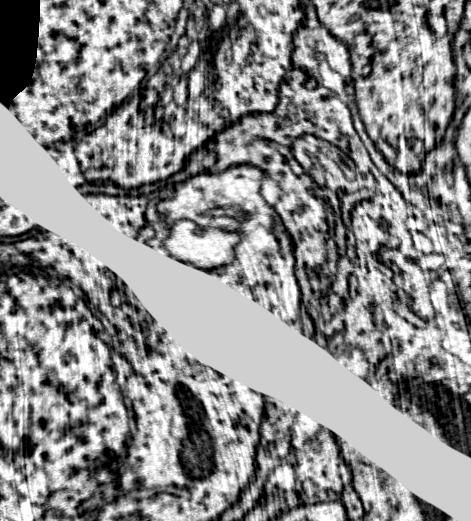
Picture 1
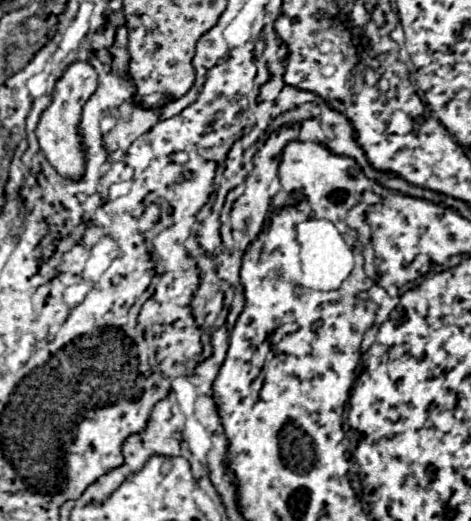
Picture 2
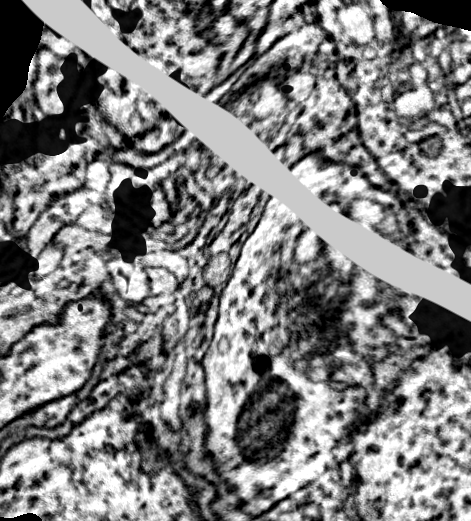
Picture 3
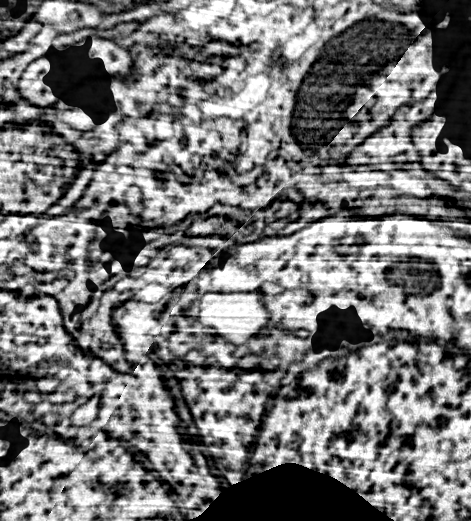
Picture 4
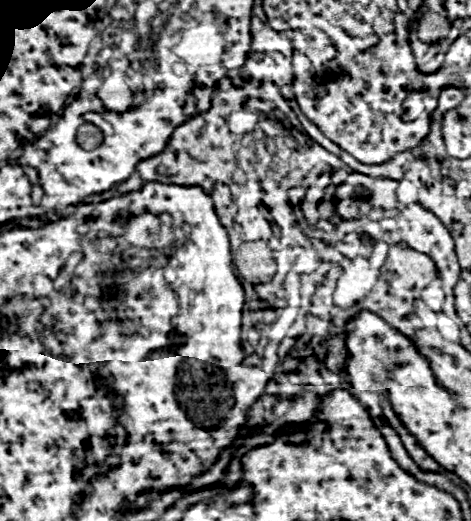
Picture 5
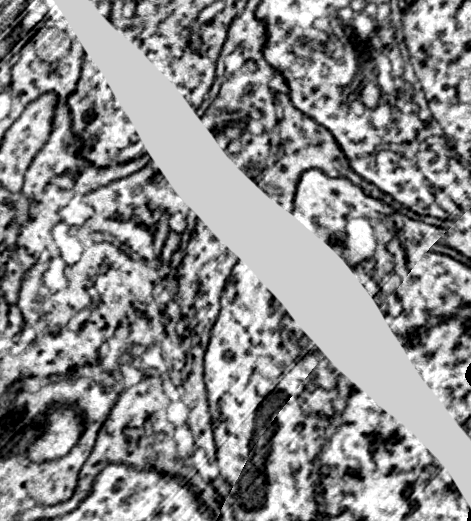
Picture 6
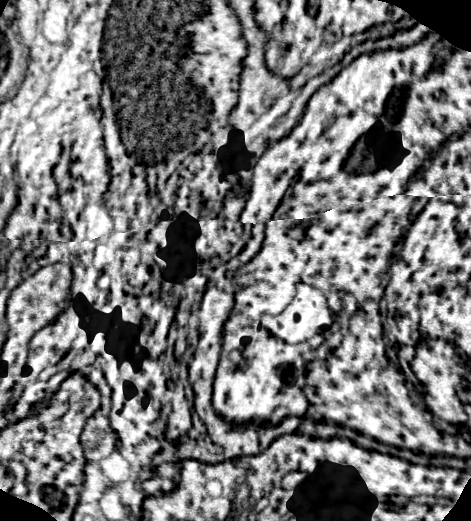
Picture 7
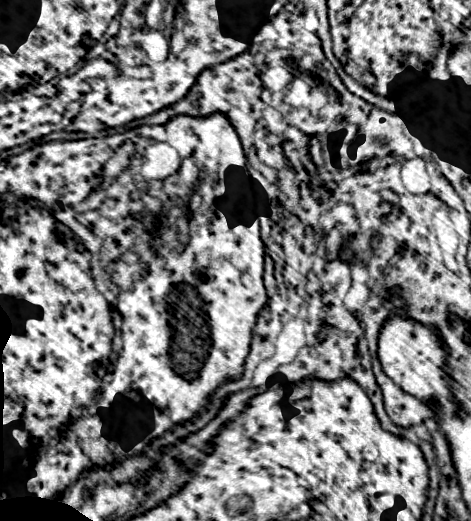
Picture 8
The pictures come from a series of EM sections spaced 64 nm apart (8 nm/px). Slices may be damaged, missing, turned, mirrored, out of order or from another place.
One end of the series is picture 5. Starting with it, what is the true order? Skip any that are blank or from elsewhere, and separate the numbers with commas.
5, 3, 8, 6, 1, 4, 2, 7

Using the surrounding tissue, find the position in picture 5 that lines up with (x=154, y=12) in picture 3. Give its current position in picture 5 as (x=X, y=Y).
(x=386, y=58)

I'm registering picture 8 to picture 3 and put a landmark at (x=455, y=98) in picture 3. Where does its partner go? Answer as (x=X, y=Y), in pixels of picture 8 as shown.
(x=113, y=22)

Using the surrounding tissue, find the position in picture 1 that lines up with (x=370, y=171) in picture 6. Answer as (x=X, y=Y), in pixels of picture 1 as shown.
(x=173, y=165)

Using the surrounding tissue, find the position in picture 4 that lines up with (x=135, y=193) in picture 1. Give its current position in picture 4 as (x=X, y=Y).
(x=180, y=385)

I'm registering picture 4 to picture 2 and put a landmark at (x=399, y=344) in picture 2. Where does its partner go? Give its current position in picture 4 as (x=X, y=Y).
(x=323, y=385)

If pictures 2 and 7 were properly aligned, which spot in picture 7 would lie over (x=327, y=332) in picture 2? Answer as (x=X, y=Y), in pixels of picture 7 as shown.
(x=349, y=263)

